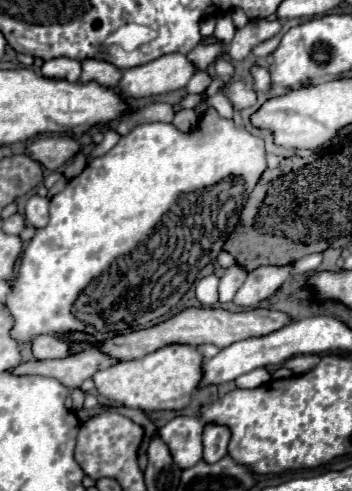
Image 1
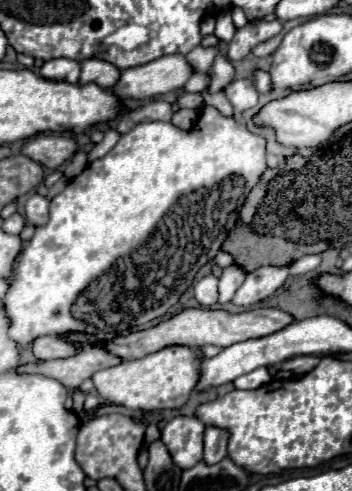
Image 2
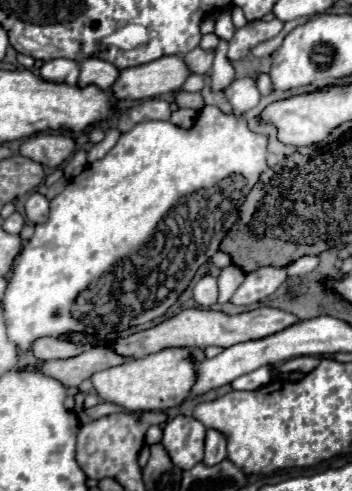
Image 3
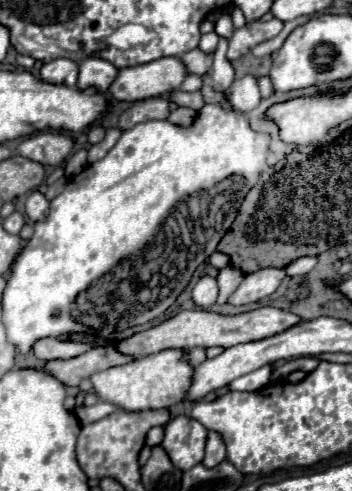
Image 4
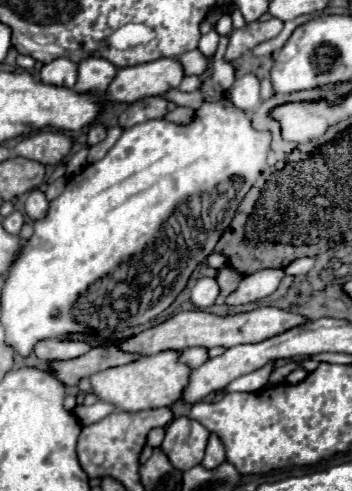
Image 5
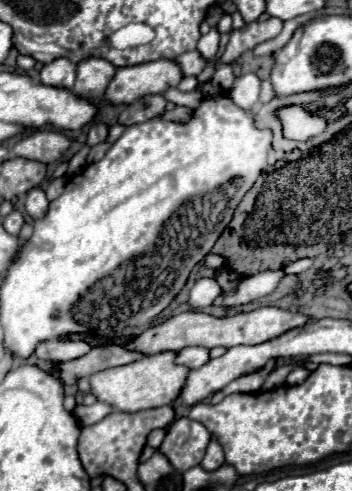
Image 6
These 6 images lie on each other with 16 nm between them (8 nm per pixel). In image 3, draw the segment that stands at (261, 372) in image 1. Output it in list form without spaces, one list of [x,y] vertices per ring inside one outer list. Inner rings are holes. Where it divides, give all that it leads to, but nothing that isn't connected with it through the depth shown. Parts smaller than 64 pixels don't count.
[[[263,366],[234,380],[231,385],[234,390],[256,390],[272,381],[271,368]]]

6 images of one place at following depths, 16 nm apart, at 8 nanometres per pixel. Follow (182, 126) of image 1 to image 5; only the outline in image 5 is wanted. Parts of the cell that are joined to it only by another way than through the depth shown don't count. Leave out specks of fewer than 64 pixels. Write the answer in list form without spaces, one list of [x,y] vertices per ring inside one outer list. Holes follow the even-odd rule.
[[[176,108],[172,110],[168,116],[166,116],[170,122],[174,124],[182,124],[182,126],[188,126],[194,118],[194,110],[192,108]]]

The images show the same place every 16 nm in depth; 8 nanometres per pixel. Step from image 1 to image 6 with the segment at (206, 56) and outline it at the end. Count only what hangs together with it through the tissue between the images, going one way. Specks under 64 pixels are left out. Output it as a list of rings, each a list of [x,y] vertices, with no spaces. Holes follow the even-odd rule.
[[[196,50],[180,54],[180,56],[176,58],[176,62],[180,64],[184,76],[198,76],[198,74],[206,68],[206,64],[208,64],[208,60],[206,60],[200,52],[196,52]]]

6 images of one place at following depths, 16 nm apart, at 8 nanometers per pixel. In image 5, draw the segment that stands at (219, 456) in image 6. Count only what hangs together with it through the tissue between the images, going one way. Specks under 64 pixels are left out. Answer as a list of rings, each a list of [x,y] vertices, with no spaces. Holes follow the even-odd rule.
[[[210,434],[208,446],[206,446],[206,456],[202,460],[202,466],[204,468],[216,468],[224,460],[226,460],[226,456],[224,456],[224,444],[220,444],[220,440],[216,440],[216,436]]]

